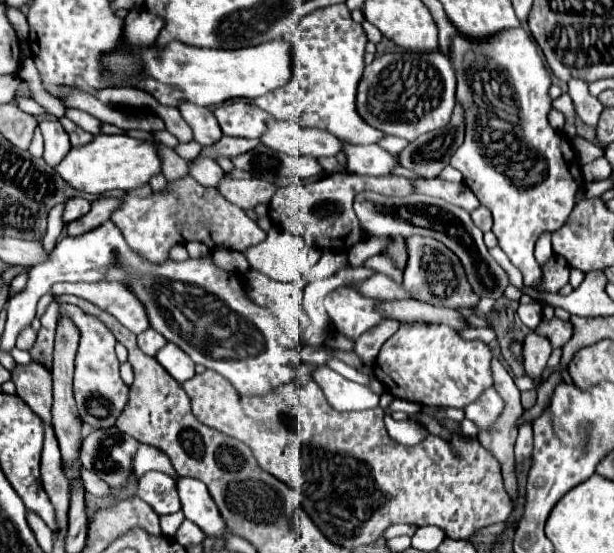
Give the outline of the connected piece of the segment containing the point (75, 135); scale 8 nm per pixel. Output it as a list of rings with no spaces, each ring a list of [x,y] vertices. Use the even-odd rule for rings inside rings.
[[[62,117],[62,119],[60,119],[60,123],[62,123],[62,127],[66,129],[66,133],[70,135],[70,143],[72,143],[72,147],[86,145],[86,143],[90,143],[90,141],[94,139],[88,131],[80,129],[76,123],[72,123],[72,121],[70,121],[70,119],[66,119],[66,117]]]

